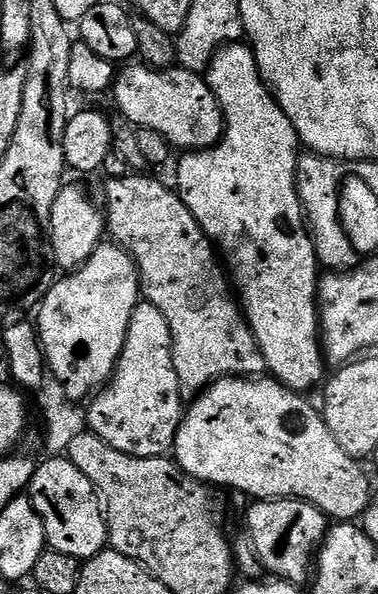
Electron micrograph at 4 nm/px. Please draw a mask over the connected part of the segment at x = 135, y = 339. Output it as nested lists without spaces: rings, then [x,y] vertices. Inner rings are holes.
[[[148,302],[138,303],[137,309],[131,314],[129,337],[125,340],[123,354],[119,358],[113,379],[96,393],[95,399],[88,405],[88,431],[102,440],[108,448],[114,448],[127,456],[143,460],[161,458],[172,449],[177,437],[183,415],[181,403],[183,403],[181,383],[175,374],[173,339],[171,330],[167,326],[167,318],[163,318],[163,314],[159,314],[159,310],[155,310],[155,306],[151,306]]]

